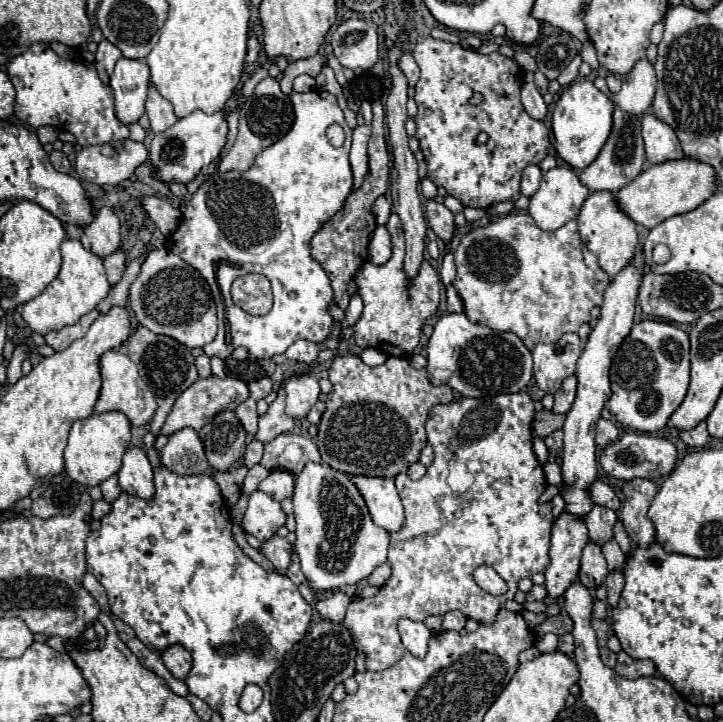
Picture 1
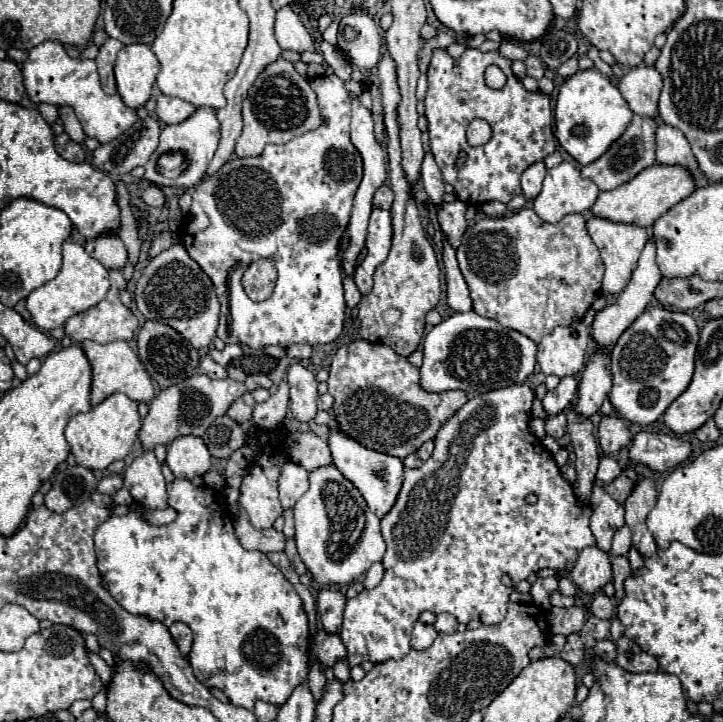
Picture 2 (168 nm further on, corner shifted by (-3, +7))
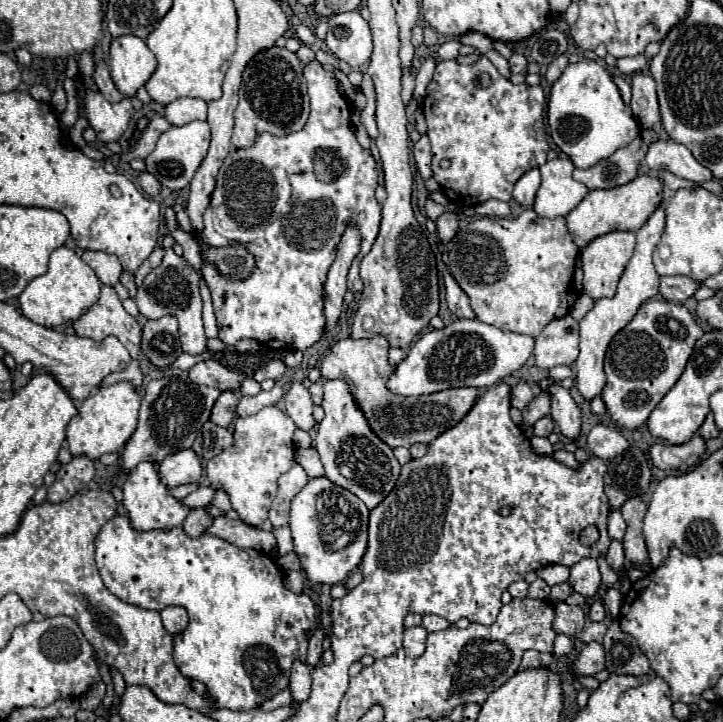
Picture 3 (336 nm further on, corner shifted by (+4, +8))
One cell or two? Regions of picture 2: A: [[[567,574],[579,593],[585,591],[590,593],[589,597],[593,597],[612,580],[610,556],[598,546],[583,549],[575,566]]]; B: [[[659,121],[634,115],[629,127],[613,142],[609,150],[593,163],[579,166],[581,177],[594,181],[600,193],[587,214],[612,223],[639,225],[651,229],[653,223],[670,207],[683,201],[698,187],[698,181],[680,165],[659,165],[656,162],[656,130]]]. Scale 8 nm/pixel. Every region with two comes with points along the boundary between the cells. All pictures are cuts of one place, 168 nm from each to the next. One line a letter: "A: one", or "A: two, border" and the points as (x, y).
A: one
B: two, border (656, 162), (647, 168), (643, 168), (630, 180), (619, 186), (600, 191)

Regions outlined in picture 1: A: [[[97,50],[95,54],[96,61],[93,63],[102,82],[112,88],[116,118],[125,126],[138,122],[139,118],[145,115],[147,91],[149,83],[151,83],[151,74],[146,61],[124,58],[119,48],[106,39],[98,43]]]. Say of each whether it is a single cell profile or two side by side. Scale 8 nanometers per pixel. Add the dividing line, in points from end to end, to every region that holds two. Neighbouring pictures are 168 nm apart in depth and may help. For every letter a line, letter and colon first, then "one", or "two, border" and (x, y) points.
A: two, border (122, 56), (114, 65), (113, 71), (108, 78), (109, 84)

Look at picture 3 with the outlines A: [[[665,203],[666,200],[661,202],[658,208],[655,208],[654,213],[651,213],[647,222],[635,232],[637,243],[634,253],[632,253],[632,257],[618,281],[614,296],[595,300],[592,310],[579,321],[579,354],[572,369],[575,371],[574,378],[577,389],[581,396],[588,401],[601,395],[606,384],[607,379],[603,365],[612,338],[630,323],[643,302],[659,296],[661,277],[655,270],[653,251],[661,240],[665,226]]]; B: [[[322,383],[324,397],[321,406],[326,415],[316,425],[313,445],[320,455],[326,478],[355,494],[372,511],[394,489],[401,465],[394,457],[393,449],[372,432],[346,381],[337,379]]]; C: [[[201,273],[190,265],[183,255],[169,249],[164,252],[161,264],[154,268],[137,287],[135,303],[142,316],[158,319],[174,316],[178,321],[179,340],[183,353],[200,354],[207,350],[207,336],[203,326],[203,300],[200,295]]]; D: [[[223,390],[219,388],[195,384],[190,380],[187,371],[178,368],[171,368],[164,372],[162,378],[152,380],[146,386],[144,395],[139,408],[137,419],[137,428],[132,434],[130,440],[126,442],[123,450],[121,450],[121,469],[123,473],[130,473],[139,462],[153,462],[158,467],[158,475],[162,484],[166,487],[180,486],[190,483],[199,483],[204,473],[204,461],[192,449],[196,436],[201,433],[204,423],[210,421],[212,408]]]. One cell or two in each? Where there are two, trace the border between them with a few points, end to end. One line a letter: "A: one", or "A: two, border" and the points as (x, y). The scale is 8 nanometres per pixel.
A: one
B: one
C: one
D: two, border (191, 447), (173, 451), (158, 464)

